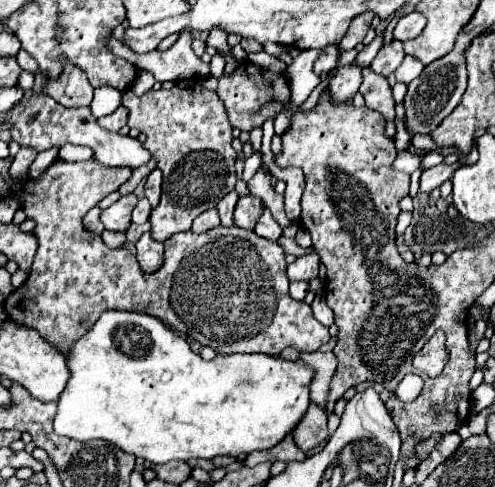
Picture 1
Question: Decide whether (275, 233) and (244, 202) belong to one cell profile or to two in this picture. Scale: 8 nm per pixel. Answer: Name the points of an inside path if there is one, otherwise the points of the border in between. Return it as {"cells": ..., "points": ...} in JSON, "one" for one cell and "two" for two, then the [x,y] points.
{"cells":"two","points":[[254,230],[257,221],[262,217],[263,211],[266,208]]}

